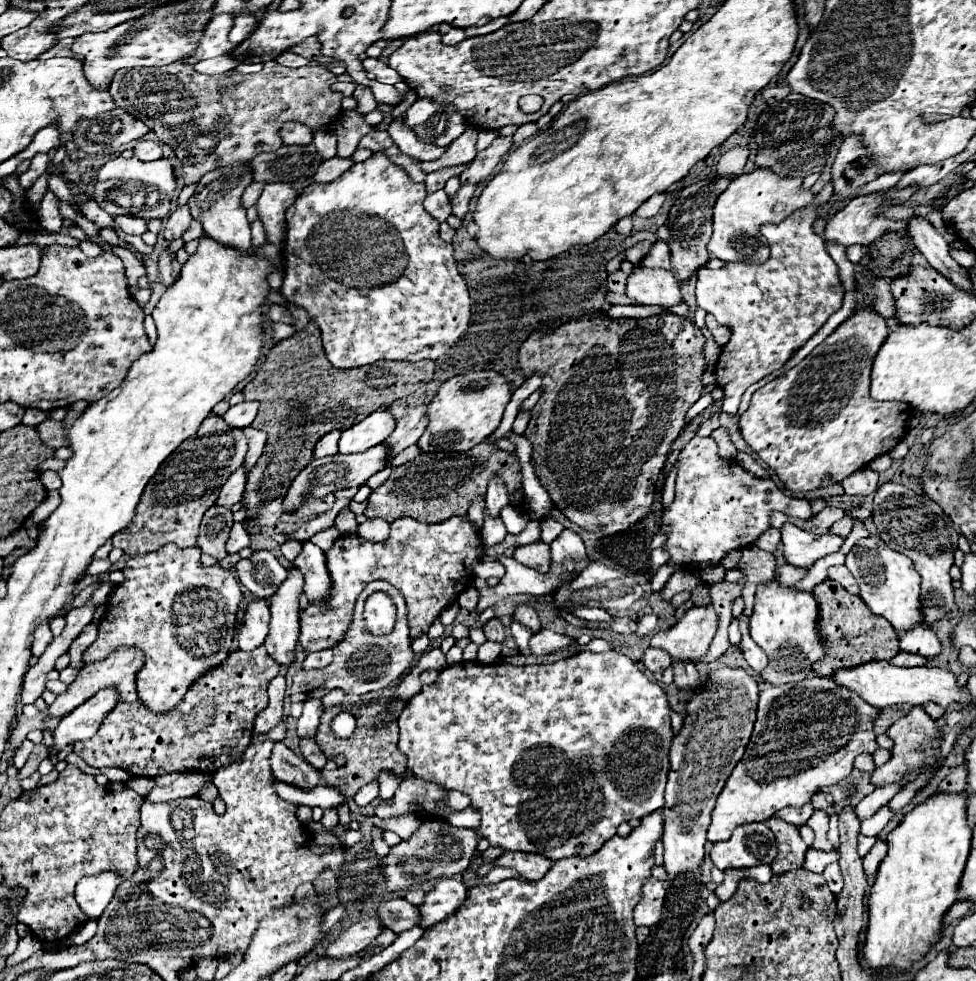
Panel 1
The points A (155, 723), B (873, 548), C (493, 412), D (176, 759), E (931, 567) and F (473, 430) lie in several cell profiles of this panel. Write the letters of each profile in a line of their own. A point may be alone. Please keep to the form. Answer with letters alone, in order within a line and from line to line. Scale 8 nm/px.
A D
B
C F
E

